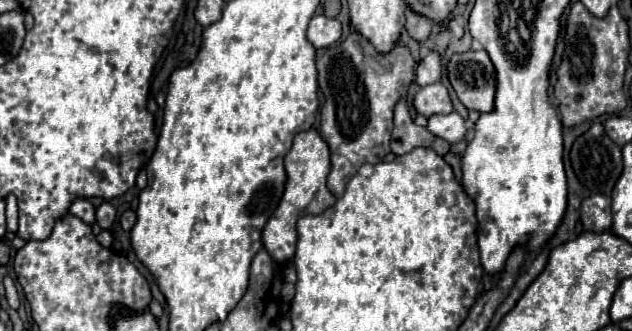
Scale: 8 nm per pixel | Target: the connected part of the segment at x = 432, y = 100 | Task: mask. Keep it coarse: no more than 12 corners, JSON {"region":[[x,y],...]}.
{"region":[[431,83],[413,99],[417,113],[453,113],[449,91],[443,83]]}

